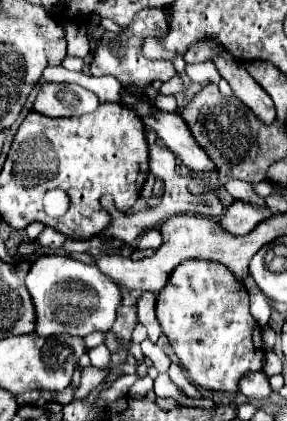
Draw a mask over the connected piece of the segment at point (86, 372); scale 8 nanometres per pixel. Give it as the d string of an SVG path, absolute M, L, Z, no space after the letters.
M88 367L88 369L82 369L82 383L80 383L80 387L78 387L78 399L82 399L82 397L86 397L92 389L96 389L102 381L104 381L104 377L106 377L106 371L100 371L100 369L92 369L92 367Z

